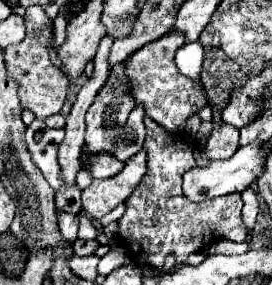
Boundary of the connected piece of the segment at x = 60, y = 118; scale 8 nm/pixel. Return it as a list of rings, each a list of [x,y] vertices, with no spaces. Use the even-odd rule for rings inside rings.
[[[66,101],[66,103],[62,105],[62,109],[60,109],[56,115],[50,115],[44,123],[46,123],[48,127],[62,129],[62,127],[64,127],[64,123],[66,123],[66,117],[68,117],[68,113],[70,113],[70,109],[72,109],[72,103],[70,103],[70,101]]]

